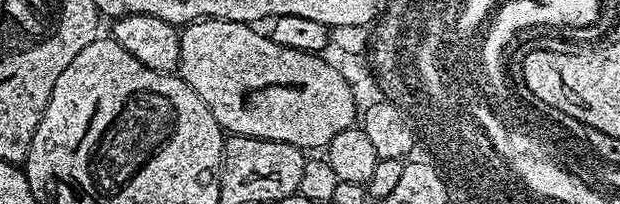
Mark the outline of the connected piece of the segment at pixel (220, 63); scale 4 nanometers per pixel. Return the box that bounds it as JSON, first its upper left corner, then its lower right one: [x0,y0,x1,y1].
[177,19,360,149]

